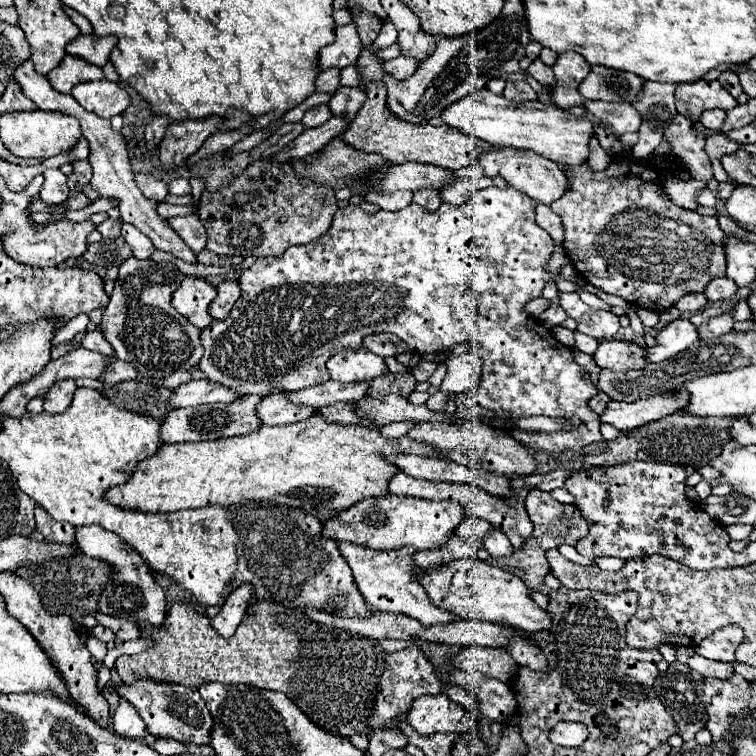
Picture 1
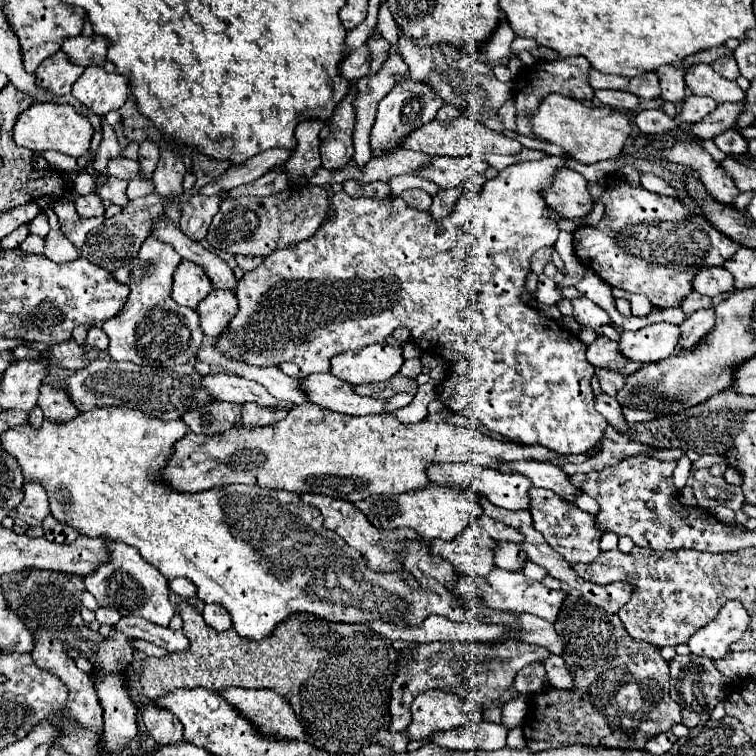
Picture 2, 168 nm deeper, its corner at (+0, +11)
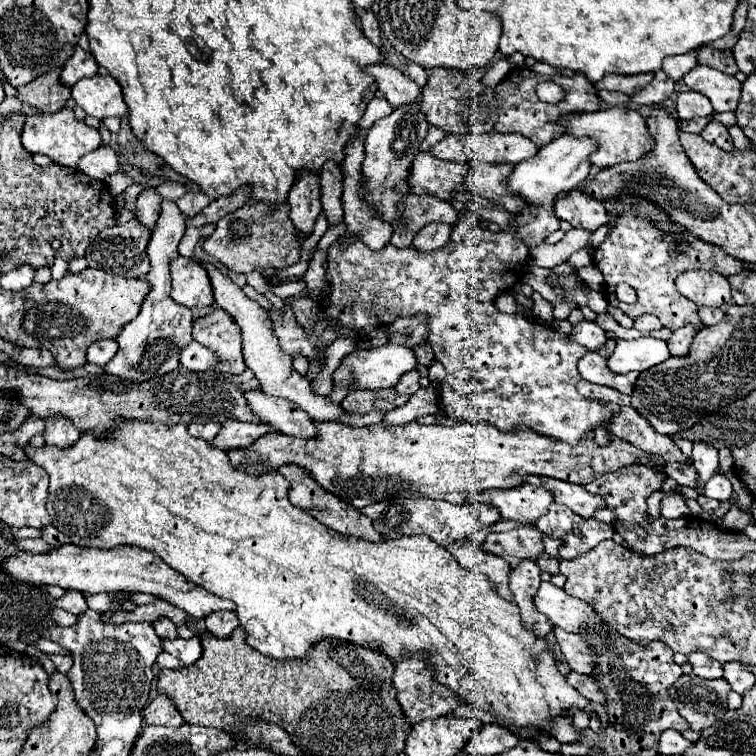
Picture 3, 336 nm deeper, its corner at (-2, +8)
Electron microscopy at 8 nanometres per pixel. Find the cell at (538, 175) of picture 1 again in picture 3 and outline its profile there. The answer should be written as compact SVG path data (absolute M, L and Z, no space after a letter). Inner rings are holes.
M570 190L568 194L562 194L554 204L554 212L560 220L566 220L574 228L582 228L588 232L610 224L604 204L588 198L580 190Z

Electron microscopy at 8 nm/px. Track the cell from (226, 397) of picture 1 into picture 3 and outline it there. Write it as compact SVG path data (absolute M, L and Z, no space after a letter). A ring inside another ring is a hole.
M258 390L244 392L244 396L246 396L252 412L256 416L260 416L266 424L280 430L282 434L290 434L290 436L298 436L298 438L318 436L314 420L310 416L306 416L306 412L302 408L298 408L296 404L290 404L290 400L266 396Z

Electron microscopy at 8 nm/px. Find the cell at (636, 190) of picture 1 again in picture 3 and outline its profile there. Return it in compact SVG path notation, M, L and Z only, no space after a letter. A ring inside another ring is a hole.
M626 212L624 216L618 218L618 226L610 228L606 240L594 252L592 262L604 274L606 298L610 306L622 310L630 318L654 314L668 330L678 330L686 324L692 324L696 330L704 328L702 320L698 318L698 306L678 296L674 288L674 280L678 274L686 270L714 270L728 278L742 270L742 262L734 260L732 256L726 256L726 252L718 250L718 246L706 244L696 236L690 236L690 232L682 232L680 228L672 228L672 238L670 238L662 230L654 228L650 220L638 218L634 212ZM618 282L628 282L636 290L638 300L634 304L624 304L616 298L614 286Z

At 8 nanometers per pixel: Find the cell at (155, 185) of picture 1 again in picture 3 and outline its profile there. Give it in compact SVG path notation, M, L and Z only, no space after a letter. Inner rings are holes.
M100 146L98 150L92 150L90 154L86 154L86 156L80 158L78 170L82 174L86 174L86 176L104 180L110 174L118 172L120 170L120 164L118 164L116 152L110 146Z

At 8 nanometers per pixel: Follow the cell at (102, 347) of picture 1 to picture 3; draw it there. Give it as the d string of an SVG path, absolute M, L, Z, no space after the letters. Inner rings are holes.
M98 340L88 348L88 362L104 366L108 360L112 360L118 352L116 340Z

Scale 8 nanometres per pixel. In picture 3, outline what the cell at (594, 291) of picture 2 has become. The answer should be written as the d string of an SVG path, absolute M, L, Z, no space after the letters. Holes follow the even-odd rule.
M598 314L596 322L606 330L606 332L614 332L618 336L618 330L620 330L620 324L616 324L614 318L610 318L608 314Z

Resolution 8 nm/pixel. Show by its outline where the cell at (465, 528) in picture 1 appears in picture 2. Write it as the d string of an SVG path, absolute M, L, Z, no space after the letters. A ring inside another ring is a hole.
M480 515L480 517L476 519L476 523L478 523L482 529L486 529L494 541L512 541L512 543L520 543L520 541L522 541L522 537L520 537L520 533L518 533L516 529L512 529L512 527L500 523L500 521L492 521L492 519L486 517L486 515Z

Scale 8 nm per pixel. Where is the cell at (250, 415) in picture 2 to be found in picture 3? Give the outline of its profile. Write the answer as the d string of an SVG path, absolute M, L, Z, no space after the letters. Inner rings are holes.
M226 420L216 434L214 440L210 440L212 446L222 450L240 450L250 446L254 440L264 436L270 430L268 424L242 424L236 420Z

